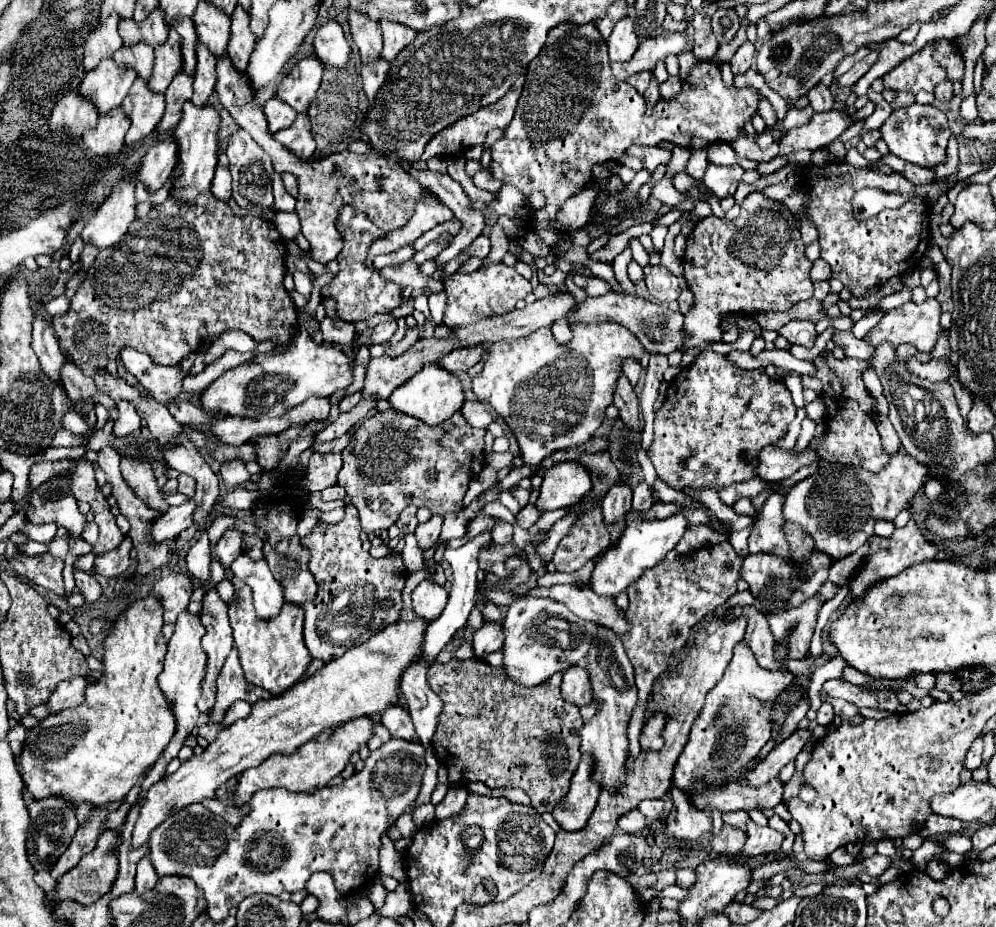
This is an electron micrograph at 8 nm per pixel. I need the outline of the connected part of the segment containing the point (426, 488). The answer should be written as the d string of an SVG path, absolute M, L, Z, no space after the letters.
M394 409L374 413L354 433L342 451L344 465L338 473L342 485L358 509L360 525L366 533L392 527L408 505L428 507L432 515L446 515L462 509L462 499L470 479L484 465L484 429L474 429L462 413L454 413L446 423L430 427Z

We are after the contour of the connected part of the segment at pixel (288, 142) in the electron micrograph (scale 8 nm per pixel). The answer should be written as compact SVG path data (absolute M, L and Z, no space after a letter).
M300 113L292 127L282 129L282 131L274 133L272 137L278 143L282 143L288 151L292 151L298 159L304 159L304 161L310 161L316 151L316 143L310 133L310 119L306 113Z

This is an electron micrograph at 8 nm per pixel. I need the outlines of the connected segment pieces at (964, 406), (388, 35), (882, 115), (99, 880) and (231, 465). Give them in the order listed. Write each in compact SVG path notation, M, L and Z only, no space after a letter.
M948 379L948 383L954 387L954 393L956 397L956 401L958 401L958 407L960 407L960 413L962 413L962 417L967 424L967 415L968 411L972 409L972 401L974 401L974 397L968 393L968 391L964 391L964 385L960 383L960 379Z
M382 21L380 29L382 29L382 39L384 39L382 59L386 59L386 63L392 63L392 59L416 39L416 31L414 29L398 25L398 23Z
M871 88L867 91L868 98L876 104L875 111L867 117L864 127L860 132L863 136L870 130L878 130L892 113L890 104L884 100L881 94L875 93Z
M106 829L100 839L98 845L92 853L84 855L80 859L80 863L70 869L60 881L58 881L58 893L56 895L46 895L46 899L50 901L50 905L56 905L56 901L64 901L64 899L74 899L82 905L90 905L94 903L94 899L100 899L104 893L110 891L110 885L116 879L118 873L118 857L116 857L116 841L118 841L118 833L114 829Z
M234 459L234 461L226 461L220 467L220 477L222 477L226 489L236 489L248 481L250 473L246 471L246 465L240 459Z

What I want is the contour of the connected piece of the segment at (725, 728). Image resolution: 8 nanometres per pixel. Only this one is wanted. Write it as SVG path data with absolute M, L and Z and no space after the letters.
M744 641L738 643L724 677L706 695L706 703L692 725L690 739L676 761L672 783L678 789L690 789L698 781L714 785L740 771L768 743L772 721L770 707L778 693L790 683L792 675L788 671L768 671L760 667L750 647L744 645Z

